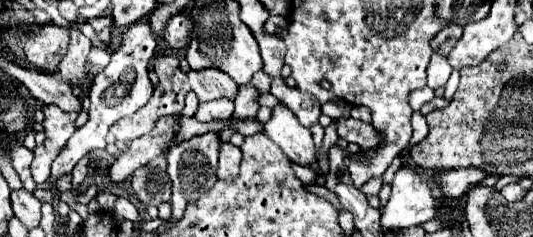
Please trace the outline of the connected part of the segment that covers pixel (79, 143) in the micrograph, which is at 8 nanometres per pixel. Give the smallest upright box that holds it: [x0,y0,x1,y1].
[33,24,157,202]

